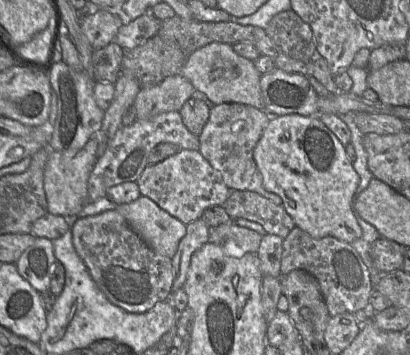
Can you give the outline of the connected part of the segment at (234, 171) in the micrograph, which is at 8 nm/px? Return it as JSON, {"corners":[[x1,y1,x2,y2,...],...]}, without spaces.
{"corners":[[222,103,210,109,208,121,199,134,199,152,221,175,230,190,252,191,267,198,275,205,283,206,282,199,263,188,262,177,253,158,254,148,270,120,270,115,262,109,240,104]]}

